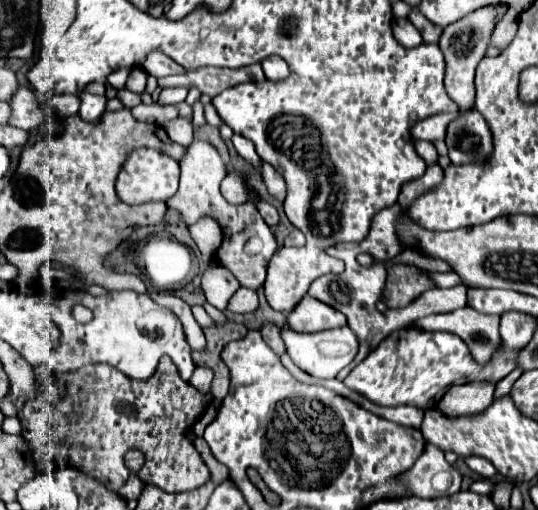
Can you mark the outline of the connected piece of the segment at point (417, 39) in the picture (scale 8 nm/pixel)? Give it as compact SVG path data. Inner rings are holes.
M395 18L393 20L393 34L403 46L417 46L423 42L419 30L411 24L409 18Z

